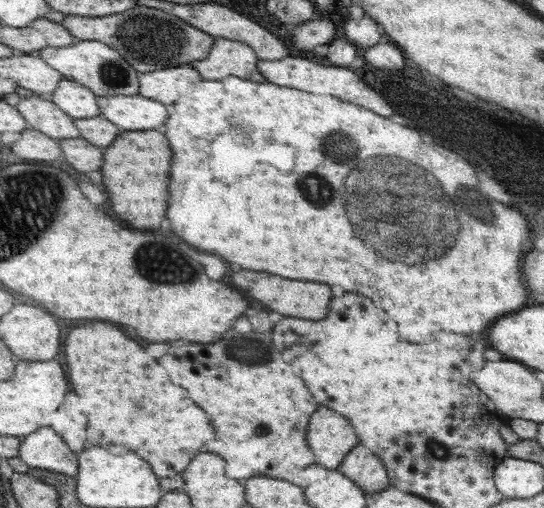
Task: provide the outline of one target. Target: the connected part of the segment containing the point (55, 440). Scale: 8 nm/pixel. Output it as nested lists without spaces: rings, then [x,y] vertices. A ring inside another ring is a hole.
[[[41,428],[41,432],[23,438],[18,457],[29,468],[53,470],[71,477],[76,477],[79,472],[79,457],[49,428]]]

